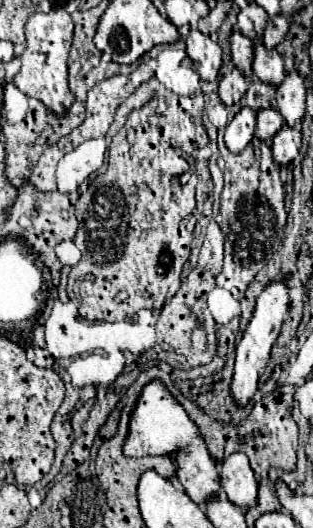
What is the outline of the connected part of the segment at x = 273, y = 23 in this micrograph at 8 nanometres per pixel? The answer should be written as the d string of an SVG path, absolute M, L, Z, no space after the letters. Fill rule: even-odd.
M275 16L269 20L265 34L263 34L263 46L265 48L277 48L277 44L281 44L285 40L285 34L289 30L289 24L285 22L283 16Z

